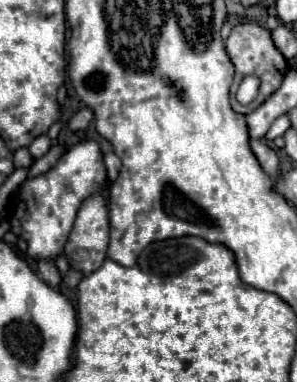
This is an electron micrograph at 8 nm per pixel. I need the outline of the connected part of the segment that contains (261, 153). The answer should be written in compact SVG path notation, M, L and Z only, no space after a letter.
M251 139L251 151L255 153L255 157L257 157L261 169L263 169L267 175L275 177L275 175L279 173L279 159L277 159L275 151L273 151L265 141Z

